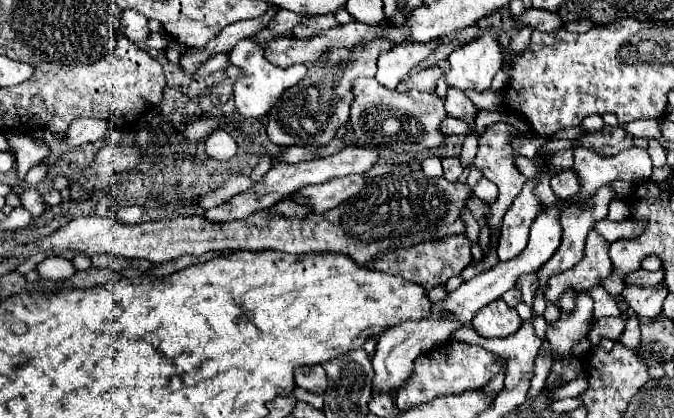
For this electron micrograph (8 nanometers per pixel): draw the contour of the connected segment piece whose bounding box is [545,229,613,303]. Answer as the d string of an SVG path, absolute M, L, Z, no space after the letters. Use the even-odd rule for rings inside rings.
M595 229L589 233L587 237L587 245L585 245L585 255L583 259L559 273L553 275L547 283L545 289L545 299L551 303L557 303L559 293L563 293L563 289L573 287L573 289L591 289L595 285L599 285L599 281L603 281L603 277L609 277L613 273L611 269L611 259L609 259L609 241L605 241Z

